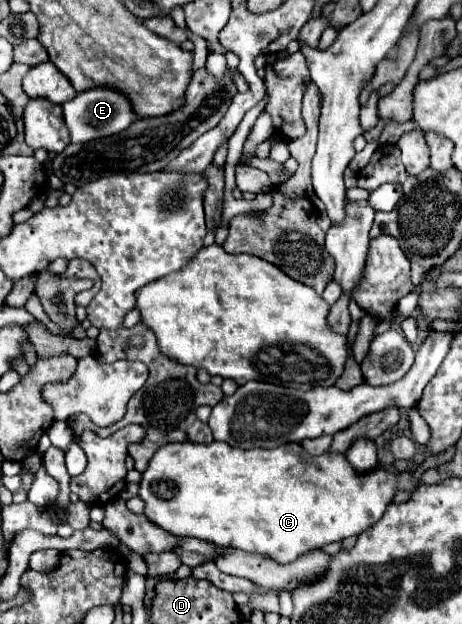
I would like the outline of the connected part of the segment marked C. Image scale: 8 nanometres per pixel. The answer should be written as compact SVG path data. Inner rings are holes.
M213 441L209 445L167 443L159 447L143 473L139 495L145 501L145 517L171 535L197 537L221 547L263 553L273 561L291 563L307 551L357 537L381 519L397 491L415 493L417 485L419 481L409 469L391 473L377 465L365 475L355 471L343 453L309 455L299 443L281 445L279 449L237 449Z

